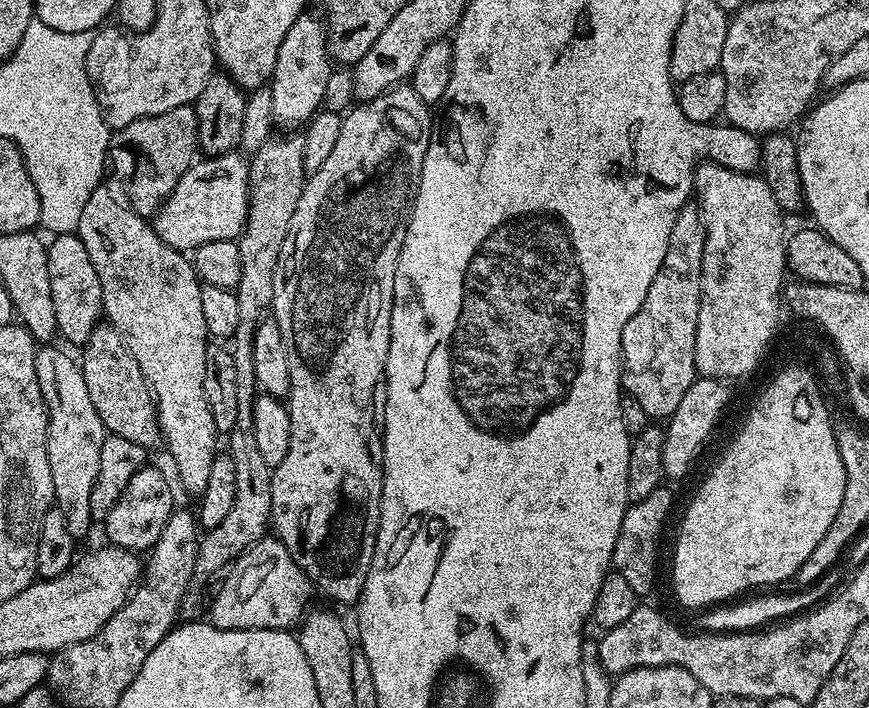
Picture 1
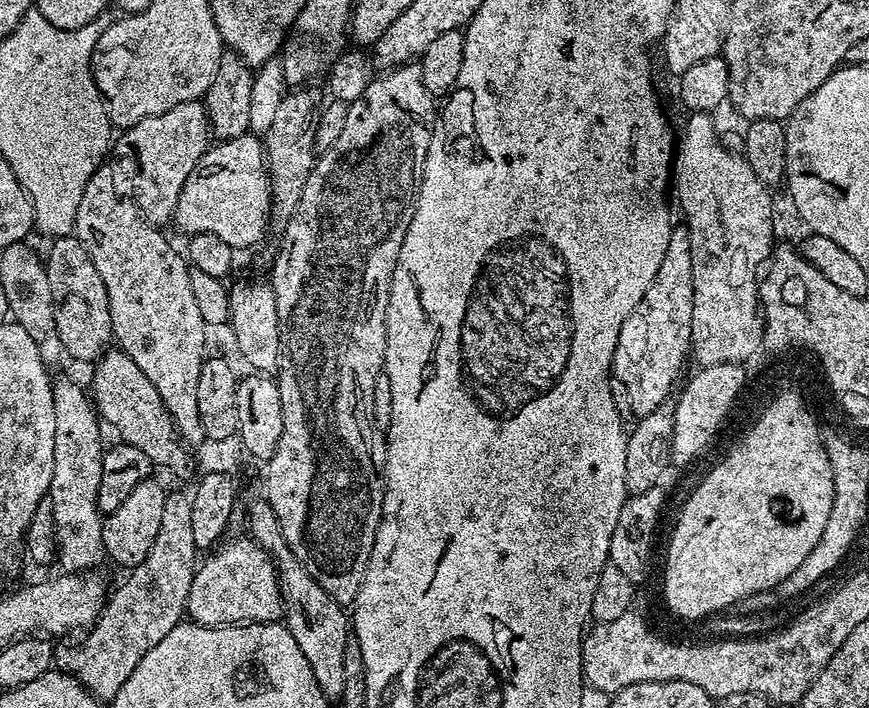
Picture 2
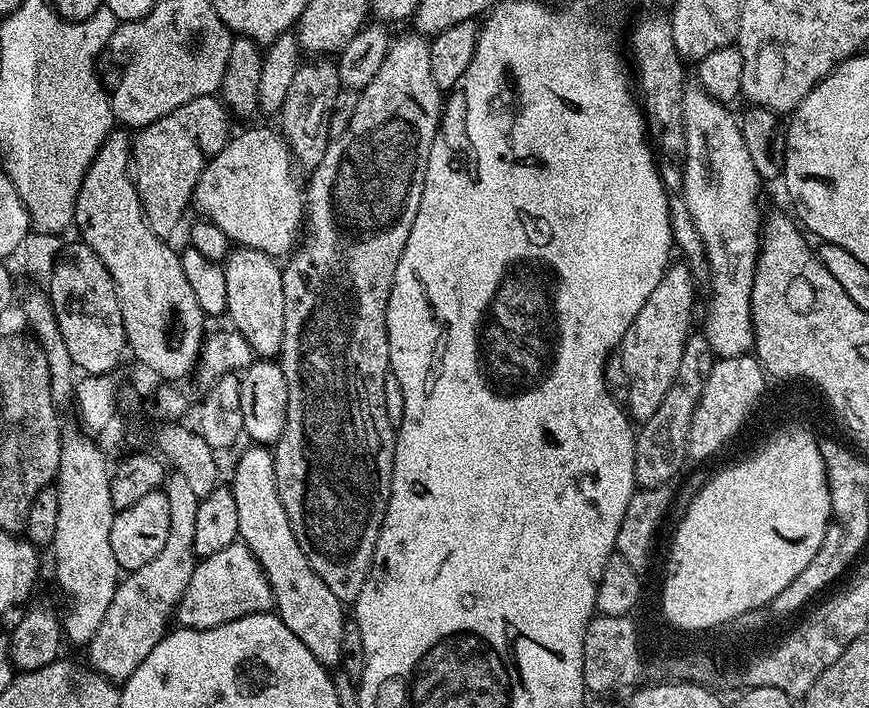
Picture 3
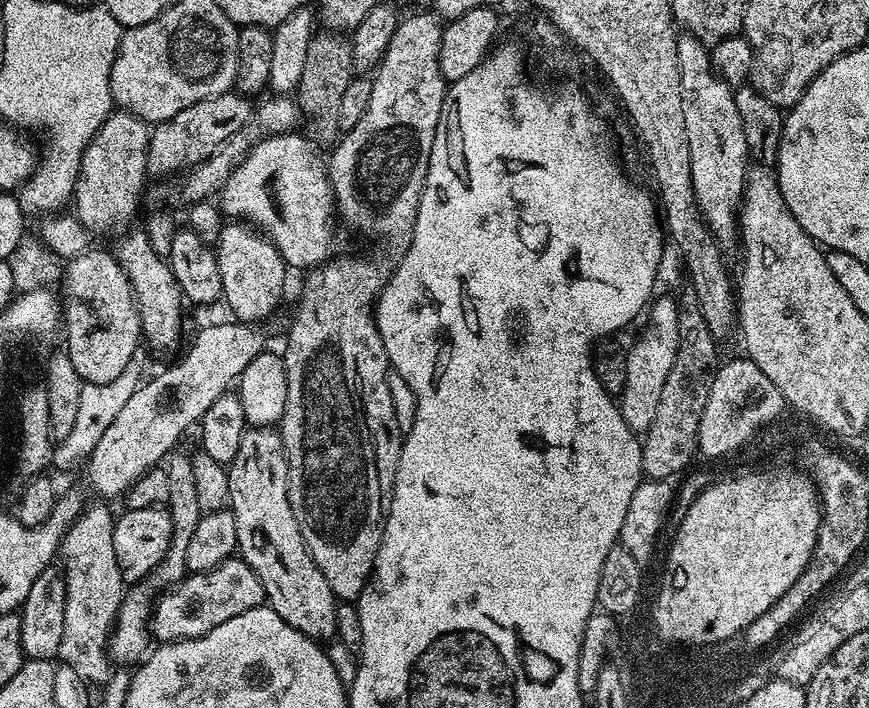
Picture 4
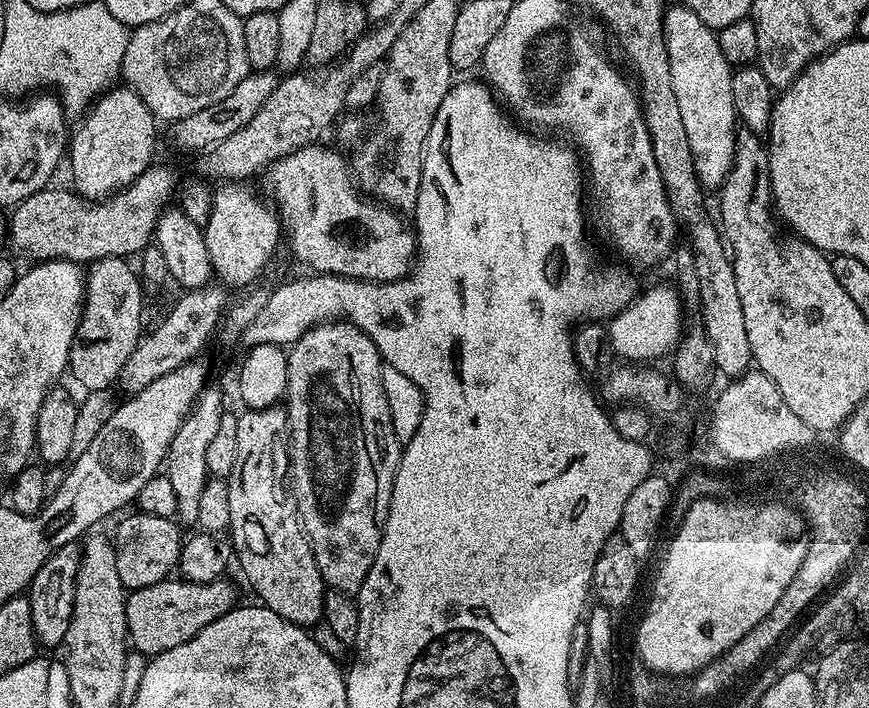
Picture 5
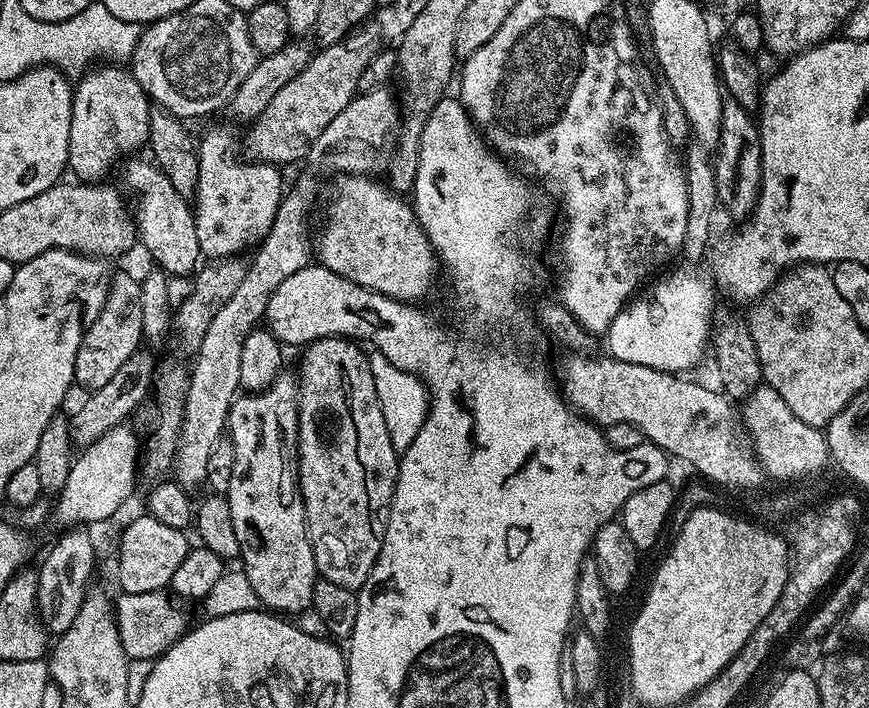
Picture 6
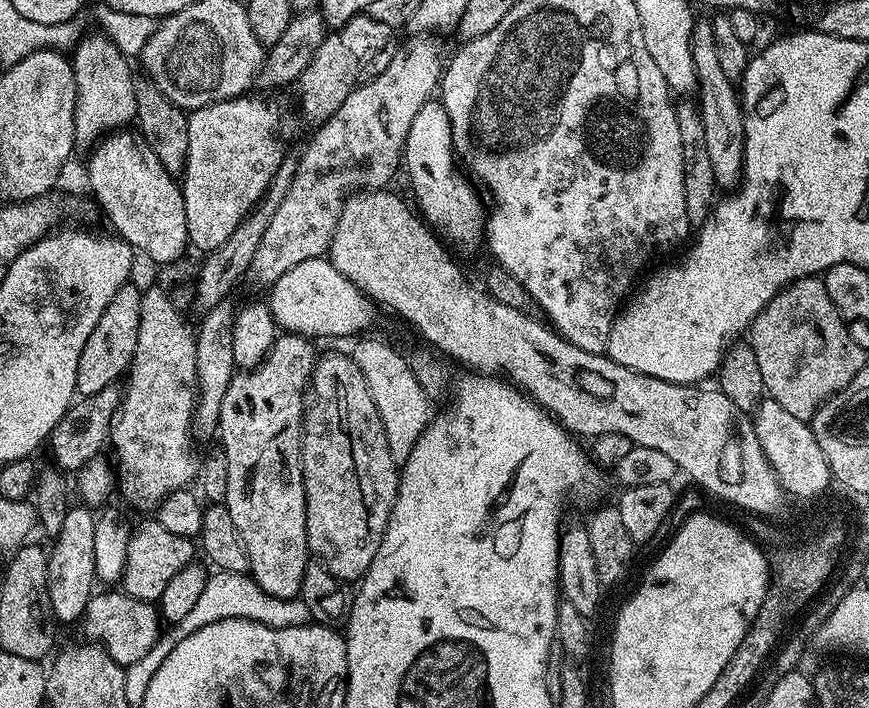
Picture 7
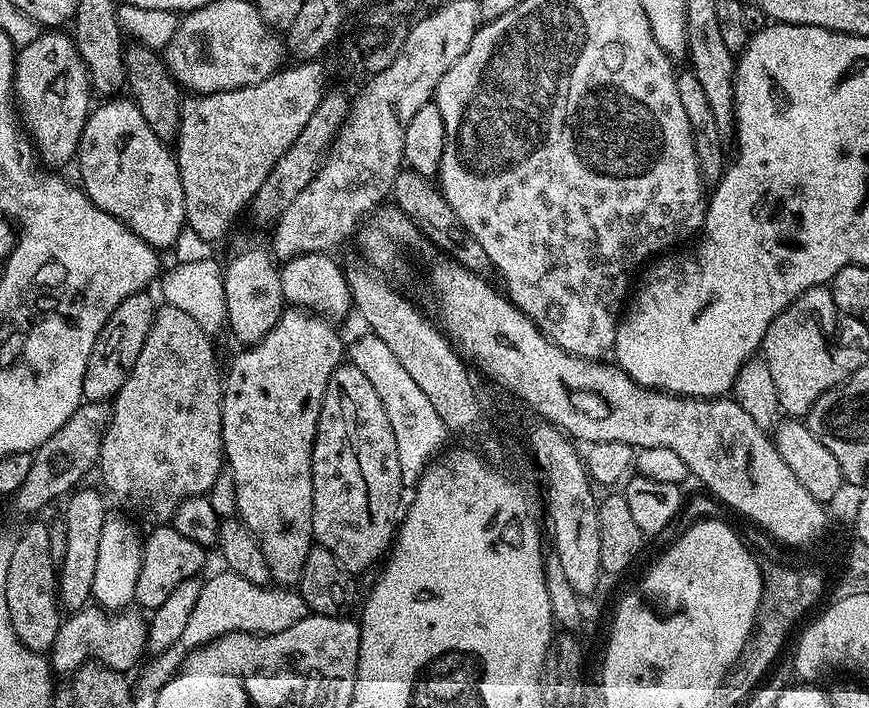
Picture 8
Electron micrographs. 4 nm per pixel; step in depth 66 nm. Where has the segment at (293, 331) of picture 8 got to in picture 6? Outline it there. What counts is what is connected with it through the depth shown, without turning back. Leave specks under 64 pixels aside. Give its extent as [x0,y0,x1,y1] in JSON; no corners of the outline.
[226,374,318,614]

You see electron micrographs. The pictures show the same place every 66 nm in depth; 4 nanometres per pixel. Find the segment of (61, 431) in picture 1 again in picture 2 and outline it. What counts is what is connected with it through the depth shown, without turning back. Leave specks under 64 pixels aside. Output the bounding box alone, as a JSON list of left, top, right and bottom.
[48,379,106,572]

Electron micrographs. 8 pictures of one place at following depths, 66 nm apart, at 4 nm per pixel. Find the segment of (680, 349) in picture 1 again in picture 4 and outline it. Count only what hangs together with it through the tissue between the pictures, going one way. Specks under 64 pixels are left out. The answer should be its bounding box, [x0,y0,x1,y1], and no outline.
[618,295,679,434]

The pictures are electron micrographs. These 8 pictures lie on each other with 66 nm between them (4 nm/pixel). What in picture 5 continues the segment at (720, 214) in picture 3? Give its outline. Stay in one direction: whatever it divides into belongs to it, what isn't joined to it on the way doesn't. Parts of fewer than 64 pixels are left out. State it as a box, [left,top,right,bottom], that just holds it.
[664,2,738,190]

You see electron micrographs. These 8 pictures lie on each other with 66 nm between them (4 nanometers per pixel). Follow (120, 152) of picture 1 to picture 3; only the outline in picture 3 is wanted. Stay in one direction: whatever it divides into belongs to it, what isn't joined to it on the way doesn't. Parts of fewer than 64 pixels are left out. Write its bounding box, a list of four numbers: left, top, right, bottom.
[131,94,230,237]

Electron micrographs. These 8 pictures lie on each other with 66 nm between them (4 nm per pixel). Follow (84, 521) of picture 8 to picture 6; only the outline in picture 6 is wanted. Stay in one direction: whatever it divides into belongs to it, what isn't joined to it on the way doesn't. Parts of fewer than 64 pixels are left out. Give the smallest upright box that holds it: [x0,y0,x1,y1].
[36,526,97,634]

